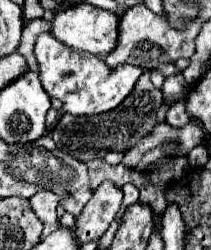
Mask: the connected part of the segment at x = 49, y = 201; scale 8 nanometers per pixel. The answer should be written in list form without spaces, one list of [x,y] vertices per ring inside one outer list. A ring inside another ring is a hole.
[[[41,190],[35,196],[31,196],[31,206],[35,210],[35,214],[41,218],[41,222],[45,224],[57,224],[57,214],[55,208],[59,204],[59,196],[51,190]]]

